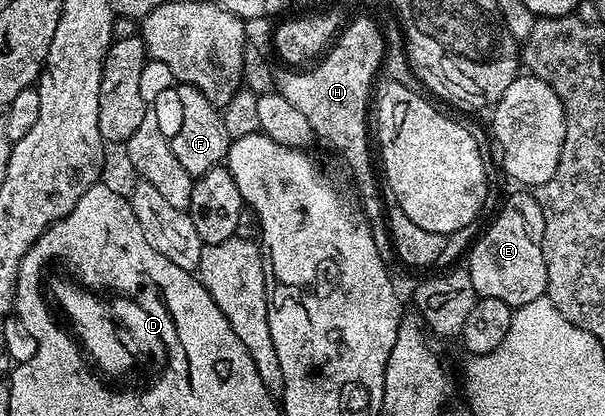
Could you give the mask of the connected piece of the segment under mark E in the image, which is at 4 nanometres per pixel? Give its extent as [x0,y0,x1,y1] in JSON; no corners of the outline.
[468,191,546,307]

